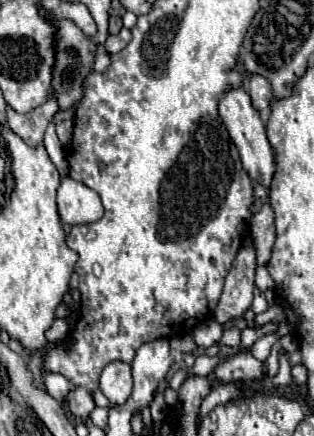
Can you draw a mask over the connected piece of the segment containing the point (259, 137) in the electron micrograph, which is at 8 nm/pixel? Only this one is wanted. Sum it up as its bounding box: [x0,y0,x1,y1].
[218,89,276,187]

